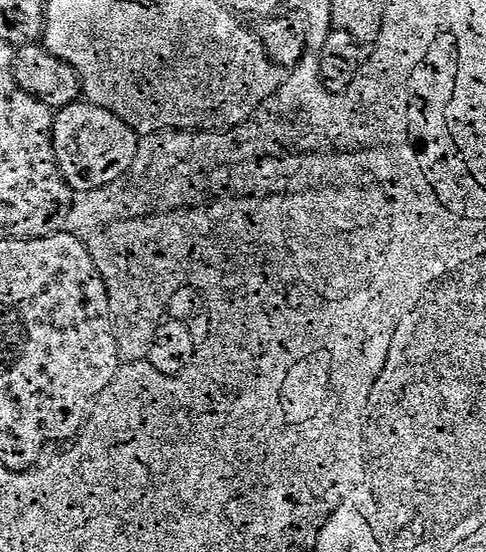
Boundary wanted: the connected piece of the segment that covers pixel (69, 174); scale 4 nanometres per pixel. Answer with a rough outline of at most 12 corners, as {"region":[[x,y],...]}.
{"region":[[87,102],[52,122],[58,170],[73,193],[130,170],[141,137]]}

